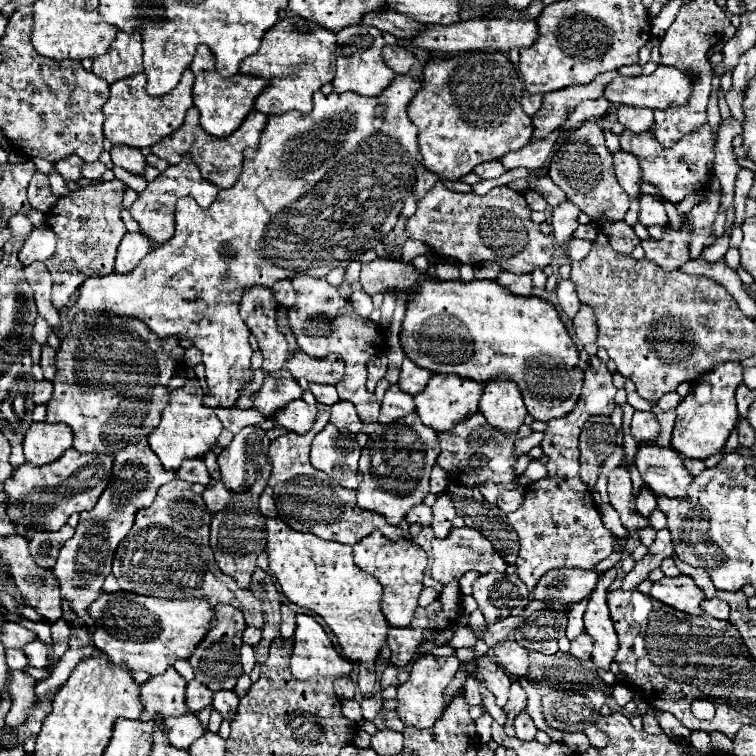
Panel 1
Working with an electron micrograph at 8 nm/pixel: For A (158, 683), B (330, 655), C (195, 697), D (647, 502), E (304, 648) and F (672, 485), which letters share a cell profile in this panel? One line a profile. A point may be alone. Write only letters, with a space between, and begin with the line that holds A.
A
B E
C
D
F

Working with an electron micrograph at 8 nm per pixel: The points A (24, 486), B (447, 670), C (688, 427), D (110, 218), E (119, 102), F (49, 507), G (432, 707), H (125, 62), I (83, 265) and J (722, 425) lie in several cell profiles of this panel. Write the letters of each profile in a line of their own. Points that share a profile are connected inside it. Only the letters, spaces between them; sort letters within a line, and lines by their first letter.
A F
B G
C J
D I
E
H

